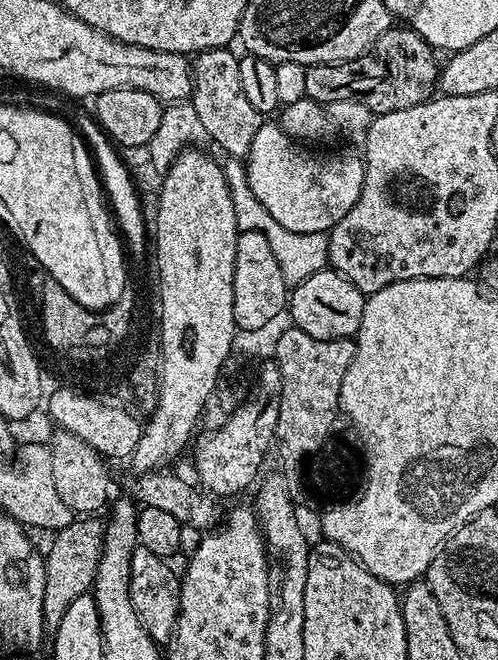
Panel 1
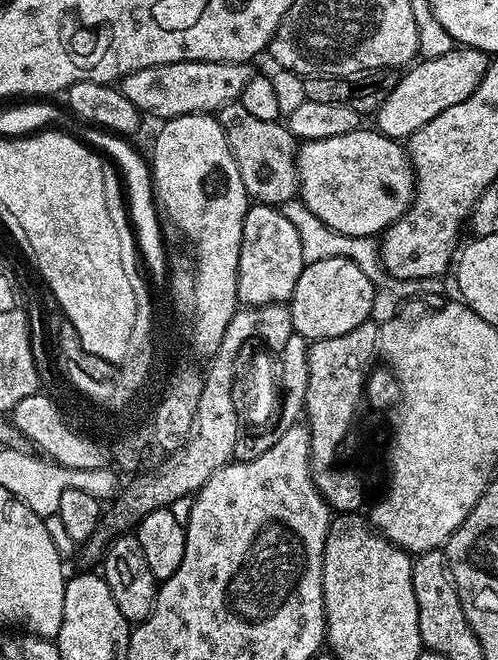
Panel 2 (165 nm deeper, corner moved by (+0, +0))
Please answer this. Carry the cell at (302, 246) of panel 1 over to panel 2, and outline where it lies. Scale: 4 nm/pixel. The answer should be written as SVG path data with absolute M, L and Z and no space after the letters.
M299 198L287 200L286 203L279 205L279 210L298 230L298 239L302 241L302 258L305 264L313 264L322 258L346 258L358 265L362 274L366 274L366 278L370 278L370 282L376 285L377 289L392 288L392 292L396 296L416 296L419 292L436 292L440 288L439 279L396 280L393 276L389 276L384 264L380 261L380 250L373 237L351 236L330 230L330 226L326 226L326 222L322 222L322 218L318 218L318 214L310 214L310 210Z

